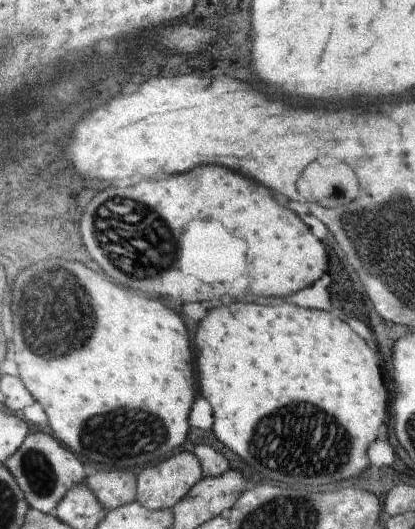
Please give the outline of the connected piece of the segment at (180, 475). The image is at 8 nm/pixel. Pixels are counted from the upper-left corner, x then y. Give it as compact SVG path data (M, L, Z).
M183 451L137 474L136 501L149 511L170 509L183 499L201 478L203 478L203 472L197 456L193 452Z

